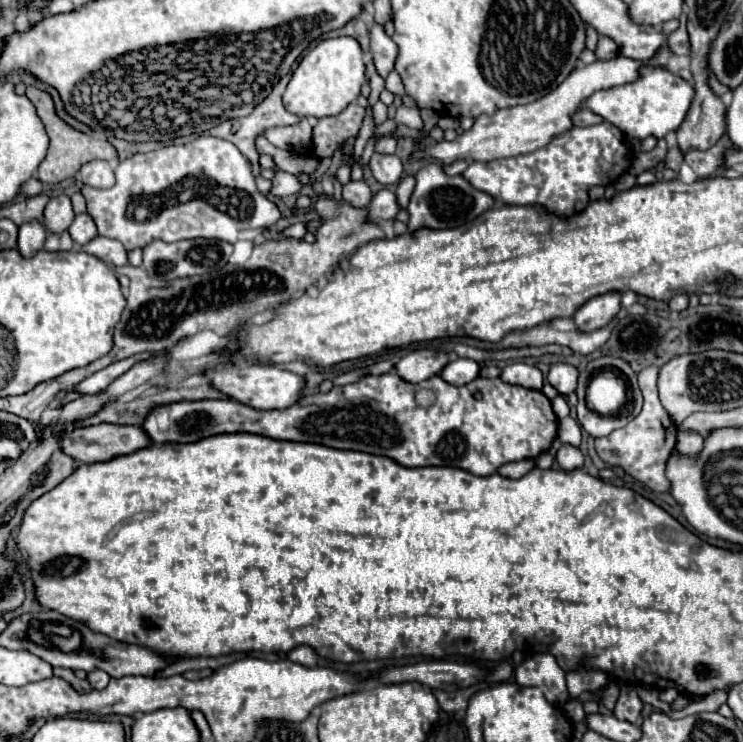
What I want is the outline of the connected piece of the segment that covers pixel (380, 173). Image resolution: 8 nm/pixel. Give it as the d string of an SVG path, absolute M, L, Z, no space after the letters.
M374 153L370 161L370 169L376 181L382 185L394 185L402 177L402 163L396 155L376 155Z

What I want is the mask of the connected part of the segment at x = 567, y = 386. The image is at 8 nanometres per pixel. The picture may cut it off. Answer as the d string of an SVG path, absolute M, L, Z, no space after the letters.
M556 363L550 367L548 371L548 383L560 393L560 395L568 395L576 389L576 379L578 379L578 371L572 365L566 363Z

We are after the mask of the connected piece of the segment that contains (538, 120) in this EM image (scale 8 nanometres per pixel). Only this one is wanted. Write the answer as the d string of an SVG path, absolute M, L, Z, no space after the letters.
M664 43L658 53L646 61L636 61L624 55L618 55L610 61L596 61L592 65L580 67L574 73L568 75L568 79L558 85L554 91L550 91L546 97L540 97L538 101L532 101L528 105L518 105L518 107L510 107L510 109L500 109L496 115L488 117L482 115L474 121L474 127L470 131L464 131L458 135L456 141L448 143L436 143L436 145L428 145L424 151L418 149L414 153L414 159L422 159L422 157L436 157L442 163L452 163L456 159L466 159L466 161L492 161L492 159L504 159L504 157L516 157L522 153L530 153L534 149L540 149L542 145L548 145L556 135L566 133L574 127L572 117L576 111L580 111L580 107L584 105L584 101L602 89L610 89L616 85L624 85L624 83L632 83L636 79L640 79L640 71L642 67L662 67L666 69L668 59L672 57L672 49Z

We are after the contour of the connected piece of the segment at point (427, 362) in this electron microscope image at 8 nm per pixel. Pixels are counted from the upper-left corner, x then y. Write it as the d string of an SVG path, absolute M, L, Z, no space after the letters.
M416 349L398 359L394 365L400 379L408 383L422 383L432 375L438 375L442 367L448 363L448 355L444 351L430 351L430 349Z

